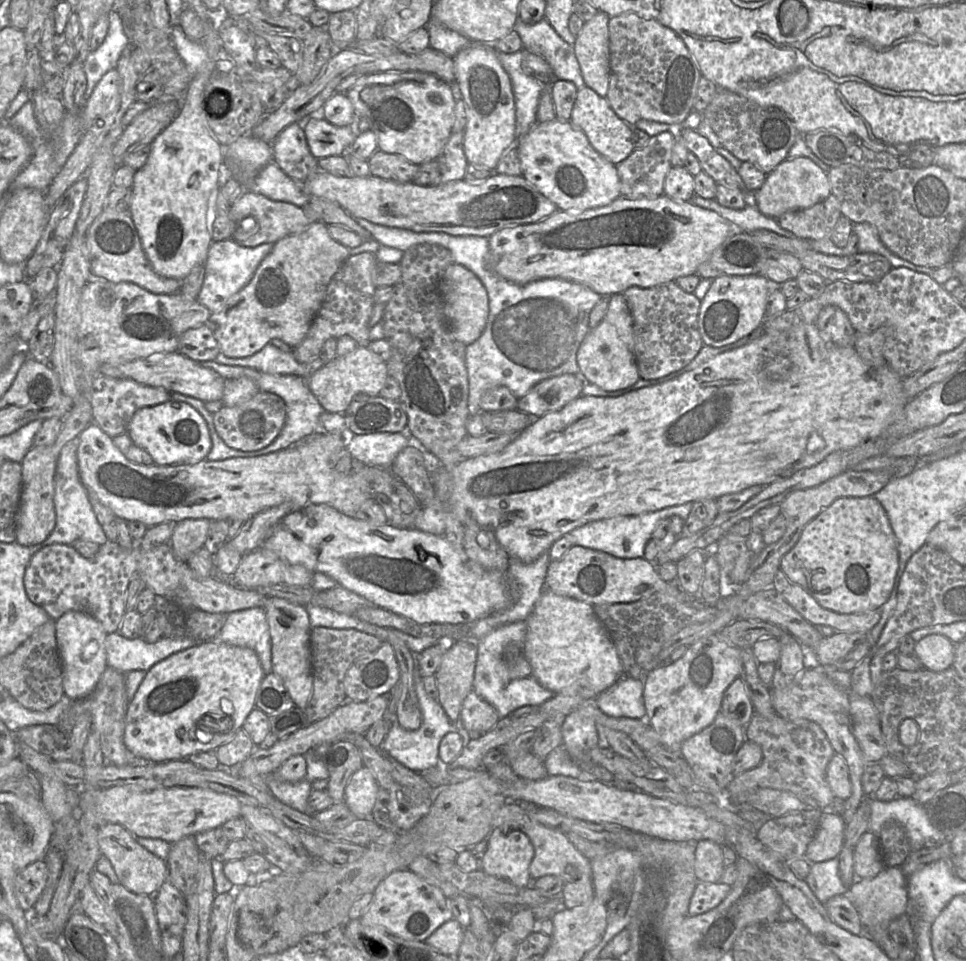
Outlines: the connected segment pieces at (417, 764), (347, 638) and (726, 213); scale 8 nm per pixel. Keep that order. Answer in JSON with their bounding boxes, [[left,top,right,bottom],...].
[[382,672,461,773],[303,627,383,724],[690,195,796,238]]

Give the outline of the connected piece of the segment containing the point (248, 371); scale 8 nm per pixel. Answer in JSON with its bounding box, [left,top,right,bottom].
[200,361,325,454]

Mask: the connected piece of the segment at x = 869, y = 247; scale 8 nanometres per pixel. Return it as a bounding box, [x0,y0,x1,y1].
[853,222,932,275]

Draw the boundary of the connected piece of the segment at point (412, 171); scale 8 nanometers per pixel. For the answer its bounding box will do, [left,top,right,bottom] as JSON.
[367,149,419,182]

